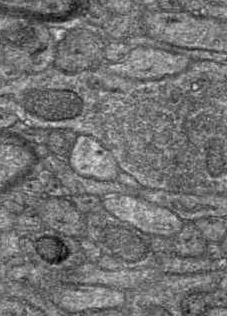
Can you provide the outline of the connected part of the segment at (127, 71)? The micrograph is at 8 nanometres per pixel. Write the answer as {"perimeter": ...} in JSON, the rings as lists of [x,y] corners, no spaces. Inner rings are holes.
{"perimeter":[[[140,45],[132,47],[128,57],[121,62],[104,62],[104,70],[121,77],[148,81],[185,71],[192,60],[183,54]]]}

